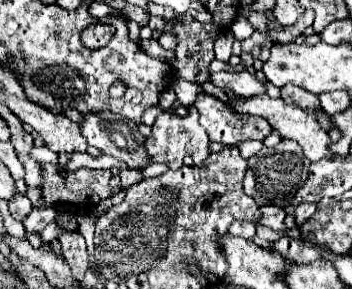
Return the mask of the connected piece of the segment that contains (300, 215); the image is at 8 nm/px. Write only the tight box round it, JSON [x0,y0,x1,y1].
[294,204,316,226]

